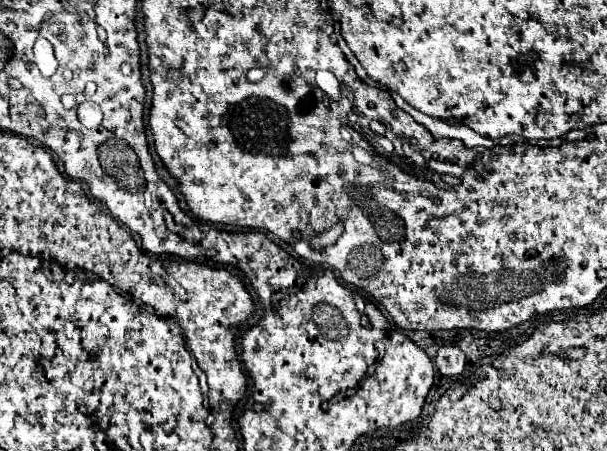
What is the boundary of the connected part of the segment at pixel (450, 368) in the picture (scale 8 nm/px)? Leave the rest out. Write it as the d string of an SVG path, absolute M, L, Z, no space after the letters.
M441 348L435 356L435 366L445 376L457 376L465 370L465 354L459 348Z

